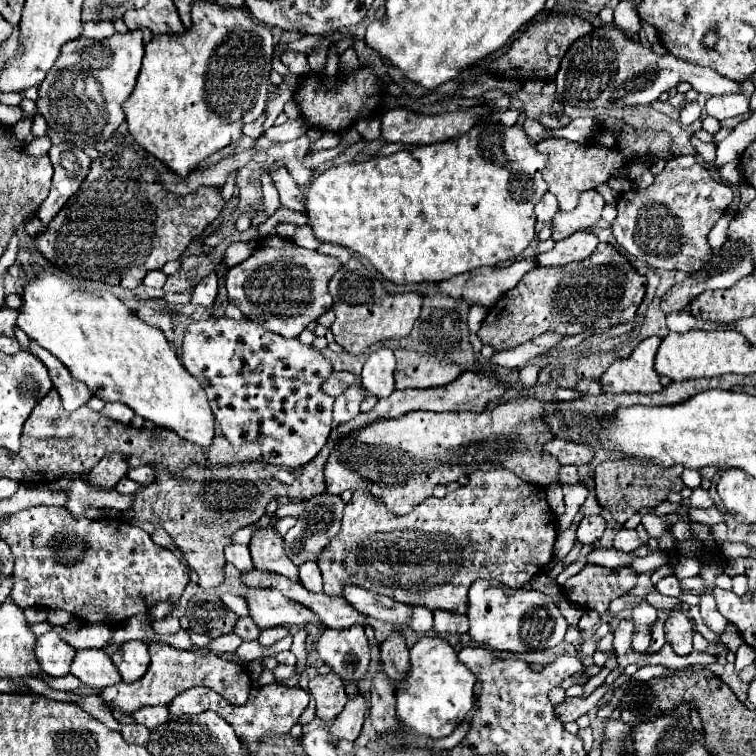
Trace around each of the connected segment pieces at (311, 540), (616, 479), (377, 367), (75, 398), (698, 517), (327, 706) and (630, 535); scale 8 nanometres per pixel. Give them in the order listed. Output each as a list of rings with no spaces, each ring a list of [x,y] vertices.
[[[322,493],[306,501],[304,513],[298,517],[296,525],[284,535],[286,539],[286,553],[290,555],[294,565],[302,565],[304,561],[316,561],[320,555],[320,549],[334,537],[336,531],[340,531],[340,521],[342,521],[342,509],[344,501],[338,495]]]
[[[616,459],[616,461],[604,461],[596,467],[596,497],[598,503],[612,513],[616,521],[628,521],[638,509],[642,507],[656,507],[660,505],[670,491],[680,491],[684,487],[682,483],[682,471],[680,465],[674,465],[672,469],[654,467],[648,463],[636,463],[634,459]]]
[[[380,347],[372,351],[364,363],[360,373],[362,385],[368,393],[376,395],[378,399],[392,395],[394,391],[394,353],[390,347]]]
[[[30,341],[30,353],[36,355],[48,367],[50,379],[52,379],[56,391],[60,393],[60,399],[62,399],[62,405],[66,411],[74,411],[90,401],[92,391],[88,389],[88,385],[72,379],[68,369],[64,369],[64,365],[60,365],[60,361],[56,361],[56,357],[52,357],[52,353],[48,353],[36,341]]]
[[[708,507],[708,509],[690,509],[688,513],[690,521],[696,521],[696,523],[704,523],[704,525],[716,525],[724,519],[724,515],[716,509],[716,507]]]
[[[336,673],[316,675],[310,683],[310,695],[316,701],[316,715],[322,721],[332,721],[346,705],[344,683]]]
[[[620,529],[614,537],[614,547],[620,551],[636,551],[642,545],[642,541],[638,539],[638,533],[634,529]]]

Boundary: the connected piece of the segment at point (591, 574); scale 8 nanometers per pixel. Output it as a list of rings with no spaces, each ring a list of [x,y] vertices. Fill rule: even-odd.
[[[584,565],[580,573],[562,585],[562,593],[570,603],[584,609],[596,609],[604,615],[614,599],[622,597],[636,585],[638,577],[640,573],[632,567],[608,569],[602,565]]]

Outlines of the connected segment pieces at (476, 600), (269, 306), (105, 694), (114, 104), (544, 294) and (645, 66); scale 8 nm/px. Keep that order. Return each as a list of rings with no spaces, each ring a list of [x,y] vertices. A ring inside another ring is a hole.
[[[478,579],[468,591],[468,635],[494,651],[526,653],[556,647],[566,633],[566,619],[556,603],[534,589],[512,589],[492,579]]]
[[[270,235],[260,241],[252,257],[228,269],[228,299],[248,319],[264,325],[266,329],[288,339],[298,337],[312,321],[318,321],[320,315],[332,309],[328,281],[340,265],[342,263],[332,255],[322,255],[296,245],[292,239]]]
[[[152,643],[148,645],[150,651],[150,665],[148,671],[142,679],[134,683],[116,683],[110,685],[100,693],[100,697],[110,705],[118,707],[122,713],[132,713],[134,709],[140,709],[140,705],[164,705],[170,703],[178,693],[192,689],[192,687],[208,687],[214,689],[218,695],[222,695],[228,703],[232,705],[242,705],[248,699],[252,679],[246,677],[246,669],[220,659],[216,655],[206,655],[206,657],[196,657],[192,651],[182,651],[172,645],[162,645],[162,643]]]
[[[128,31],[124,35],[114,33],[112,37],[102,39],[102,41],[88,41],[88,39],[68,41],[68,45],[64,45],[56,65],[50,69],[46,81],[40,85],[40,99],[36,101],[38,113],[46,119],[48,127],[52,127],[64,141],[68,139],[74,145],[94,145],[94,143],[106,141],[124,121],[122,103],[130,97],[130,93],[136,85],[136,77],[140,73],[142,59],[144,59],[142,31]],[[98,87],[100,87],[104,105],[98,105]]]
[[[600,243],[596,251],[580,263],[570,263],[566,267],[536,267],[528,271],[514,289],[504,293],[498,303],[490,307],[478,337],[484,345],[504,351],[524,345],[544,331],[578,335],[586,329],[616,327],[634,319],[644,293],[646,277],[636,273],[616,247]]]
[[[598,25],[588,35],[572,43],[556,73],[558,97],[564,105],[574,107],[634,107],[650,105],[662,93],[670,91],[678,83],[688,81],[698,93],[724,95],[740,93],[740,83],[726,79],[724,75],[704,69],[700,65],[682,61],[674,55],[658,55],[642,41],[630,39],[616,25]]]

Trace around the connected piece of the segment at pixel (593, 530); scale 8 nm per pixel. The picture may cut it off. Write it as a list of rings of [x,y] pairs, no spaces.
[[[590,515],[590,517],[584,517],[584,519],[580,521],[576,535],[578,535],[578,541],[580,541],[580,543],[588,545],[588,543],[598,541],[598,539],[602,537],[604,529],[606,529],[604,517],[602,517],[602,515]]]

